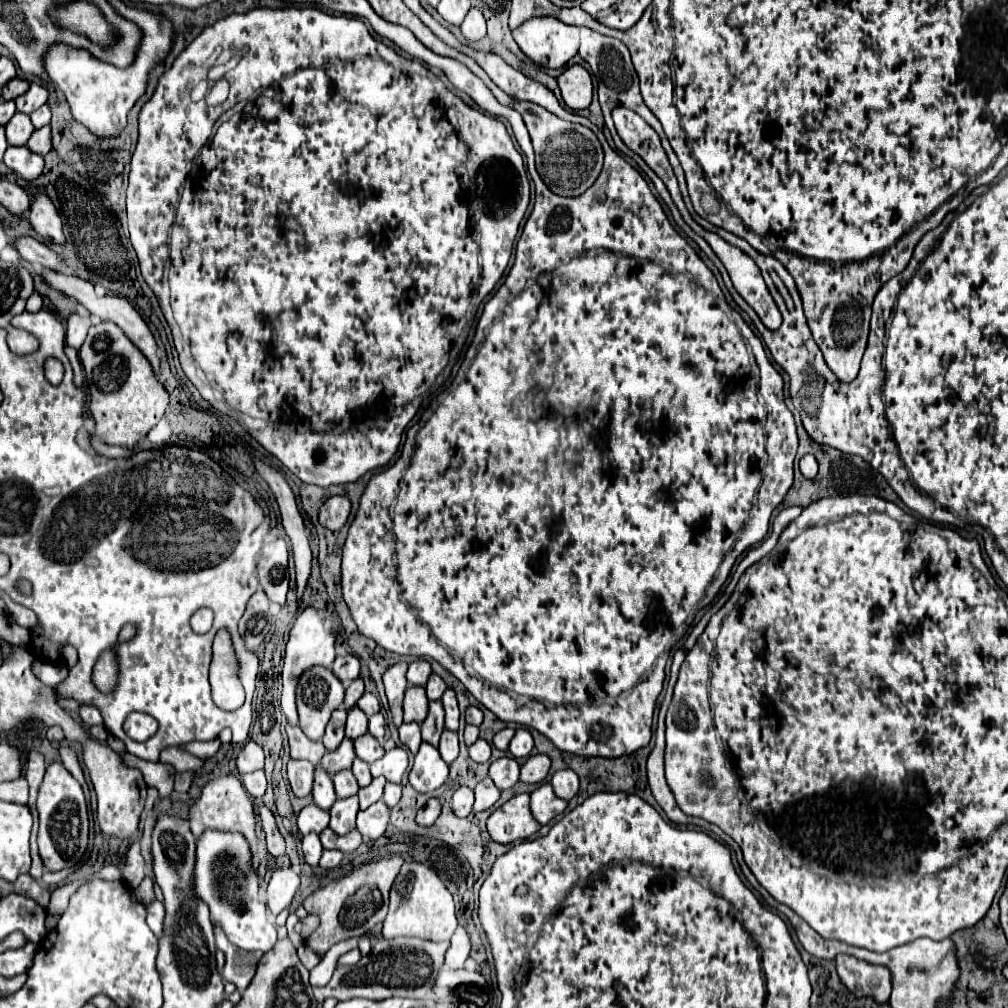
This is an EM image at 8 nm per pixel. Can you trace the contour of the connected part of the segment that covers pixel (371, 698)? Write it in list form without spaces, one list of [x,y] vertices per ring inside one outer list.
[[[364,693],[360,699],[358,699],[358,707],[366,713],[366,715],[374,715],[380,711],[380,701],[376,695],[372,693]]]

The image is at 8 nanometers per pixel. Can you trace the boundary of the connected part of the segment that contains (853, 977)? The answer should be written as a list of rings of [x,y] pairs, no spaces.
[[[850,955],[836,957],[836,969],[842,983],[856,995],[872,995],[878,1003],[888,1001],[890,997],[890,971],[880,965],[870,965],[858,961]]]

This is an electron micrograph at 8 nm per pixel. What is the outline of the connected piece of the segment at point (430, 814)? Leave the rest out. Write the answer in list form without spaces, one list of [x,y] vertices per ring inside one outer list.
[[[434,797],[434,799],[430,799],[430,801],[418,811],[416,823],[418,823],[418,825],[424,825],[424,827],[430,827],[430,825],[438,819],[440,811],[442,811],[442,803],[440,803],[440,799]]]

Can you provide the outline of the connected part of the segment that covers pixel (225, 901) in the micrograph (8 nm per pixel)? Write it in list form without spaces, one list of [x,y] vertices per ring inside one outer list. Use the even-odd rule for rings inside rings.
[[[204,829],[196,843],[194,897],[210,909],[210,921],[220,927],[230,943],[246,951],[270,951],[276,943],[276,927],[268,921],[266,901],[260,897],[260,877],[252,869],[252,853],[242,833]]]

